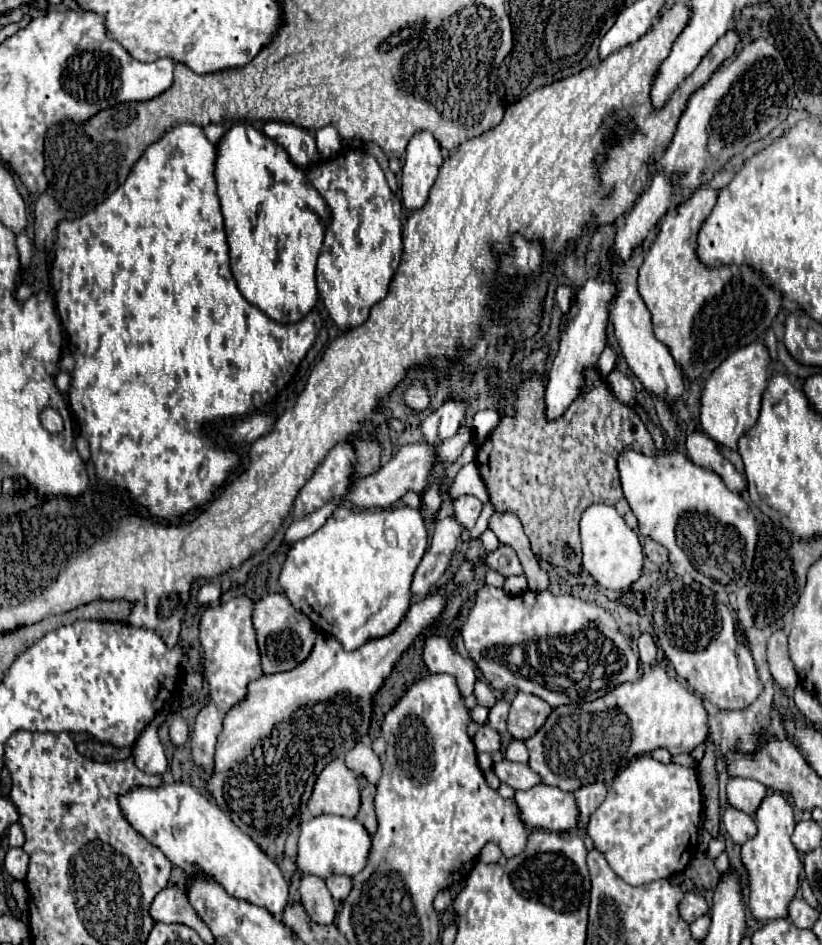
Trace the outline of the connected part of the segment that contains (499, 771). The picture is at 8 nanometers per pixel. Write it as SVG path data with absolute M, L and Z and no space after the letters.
M502 760L502 762L494 764L492 770L496 772L496 776L502 782L512 786L514 790L528 790L528 788L534 788L536 784L542 784L540 774L532 772L532 768L528 768L528 764L516 764L510 760Z

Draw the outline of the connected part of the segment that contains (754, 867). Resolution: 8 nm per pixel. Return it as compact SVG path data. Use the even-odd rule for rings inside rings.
M772 792L762 800L760 808L756 810L756 826L758 826L758 834L742 846L742 862L748 870L748 880L750 880L748 906L758 922L786 918L788 904L798 892L802 862L798 850L790 842L796 824L794 824L792 808L782 794Z

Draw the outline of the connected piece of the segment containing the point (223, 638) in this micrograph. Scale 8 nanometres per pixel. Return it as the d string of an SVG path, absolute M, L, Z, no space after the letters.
M236 596L220 606L208 608L200 620L200 642L204 648L204 670L210 684L210 704L200 710L194 722L192 732L192 754L196 764L200 764L206 772L212 768L212 754L216 736L222 730L224 714L246 696L248 682L262 676L260 654L256 646L256 634L252 626L252 608L254 602L248 596Z

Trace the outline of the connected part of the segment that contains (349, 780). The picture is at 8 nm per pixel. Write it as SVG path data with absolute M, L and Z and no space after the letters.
M332 760L332 764L328 764L328 768L324 768L316 780L308 808L312 816L334 814L354 818L360 808L356 774L348 770L342 760Z

